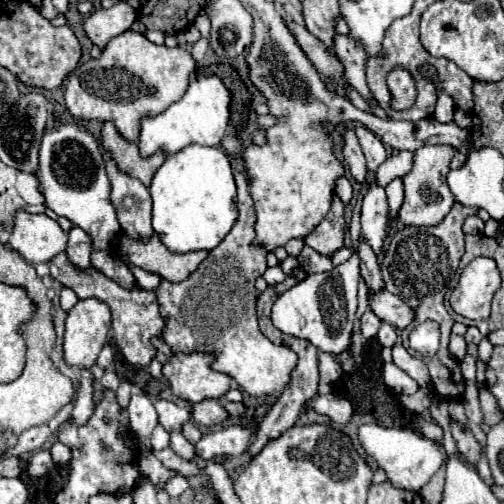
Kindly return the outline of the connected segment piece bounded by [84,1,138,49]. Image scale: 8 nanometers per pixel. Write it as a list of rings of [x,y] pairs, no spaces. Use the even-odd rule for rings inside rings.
[[[116,1],[110,9],[100,9],[88,15],[84,31],[94,45],[104,49],[112,37],[118,37],[120,33],[128,31],[136,17],[138,15],[132,5],[128,5],[126,1]]]

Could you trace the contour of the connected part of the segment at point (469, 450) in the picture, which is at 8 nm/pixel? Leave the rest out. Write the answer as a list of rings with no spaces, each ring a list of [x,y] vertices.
[[[452,425],[452,437],[458,453],[464,455],[472,465],[476,465],[480,459],[480,445],[474,439],[474,435],[470,431],[460,431],[456,425]]]

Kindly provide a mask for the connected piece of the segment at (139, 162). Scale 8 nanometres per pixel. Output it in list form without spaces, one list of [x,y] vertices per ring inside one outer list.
[[[108,121],[102,125],[100,131],[100,139],[102,139],[102,147],[106,151],[110,151],[112,159],[116,161],[118,169],[130,177],[136,177],[138,181],[142,181],[146,187],[150,185],[154,173],[158,171],[158,167],[164,163],[166,155],[164,153],[154,153],[152,157],[144,159],[138,153],[138,145],[128,143],[124,137],[120,137],[120,133],[116,131],[116,127]]]

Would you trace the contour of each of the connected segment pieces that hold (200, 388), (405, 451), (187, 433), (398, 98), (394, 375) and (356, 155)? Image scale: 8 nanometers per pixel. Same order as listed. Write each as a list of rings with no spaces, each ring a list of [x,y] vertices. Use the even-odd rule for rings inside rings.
[[[176,353],[162,365],[162,375],[168,379],[172,393],[188,403],[204,399],[220,399],[228,393],[232,379],[210,369],[214,355]]]
[[[378,423],[362,425],[358,429],[358,441],[366,455],[386,473],[388,481],[396,485],[398,489],[408,491],[420,491],[430,477],[440,469],[442,463],[446,463],[444,447],[432,443],[430,439],[418,435],[412,429],[396,429],[396,427],[382,427]]]
[[[188,421],[188,423],[184,423],[182,425],[182,435],[194,445],[194,443],[198,443],[200,441],[200,437],[202,437],[202,433],[200,433],[200,429],[192,423],[192,421]]]
[[[392,69],[388,75],[388,87],[394,95],[392,105],[396,109],[408,109],[414,103],[414,97],[416,97],[414,79],[406,69]]]
[[[386,363],[384,365],[384,383],[388,389],[392,389],[394,393],[404,393],[404,395],[414,395],[418,391],[418,383],[408,377],[400,367],[396,367],[394,363]]]
[[[348,131],[344,135],[344,139],[346,139],[346,143],[344,143],[344,159],[348,163],[348,169],[350,169],[350,173],[354,175],[354,179],[358,183],[364,183],[364,179],[366,179],[366,159],[364,159],[364,153],[360,149],[360,143],[358,143],[354,131]]]

